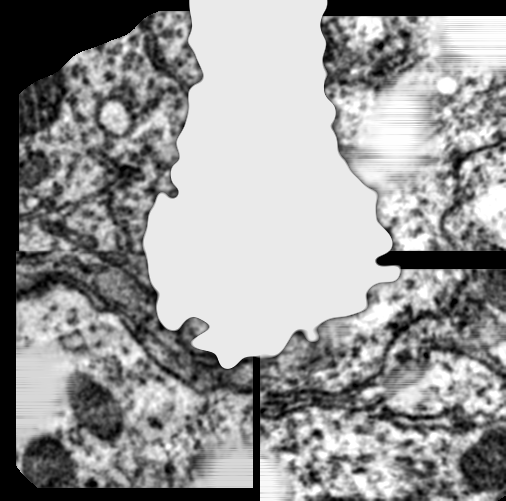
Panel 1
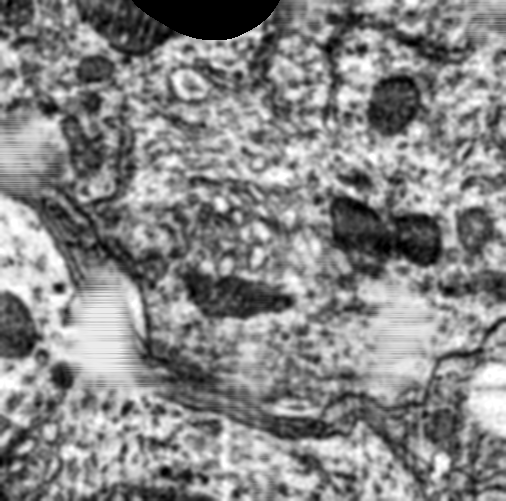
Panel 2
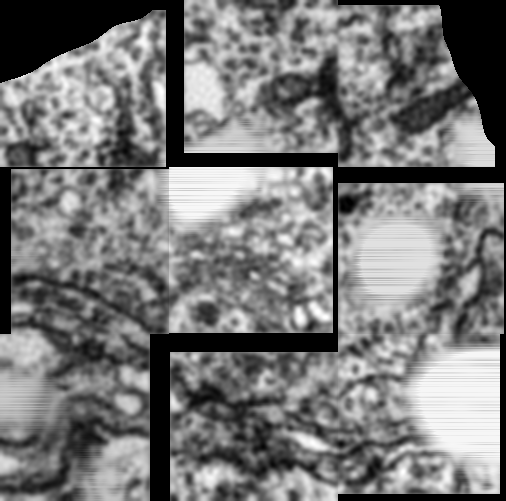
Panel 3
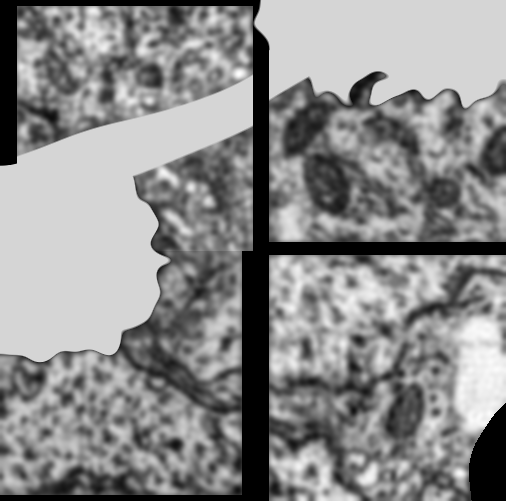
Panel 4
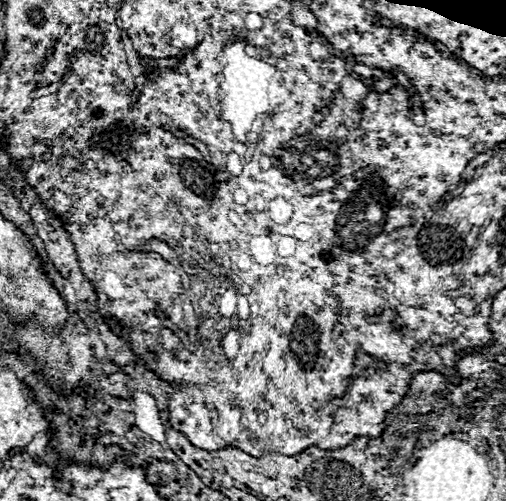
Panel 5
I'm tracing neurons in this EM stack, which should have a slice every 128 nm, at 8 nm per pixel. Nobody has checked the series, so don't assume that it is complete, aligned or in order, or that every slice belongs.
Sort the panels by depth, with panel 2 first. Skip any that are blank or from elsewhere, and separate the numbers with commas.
2, 1, 4, 3, 5

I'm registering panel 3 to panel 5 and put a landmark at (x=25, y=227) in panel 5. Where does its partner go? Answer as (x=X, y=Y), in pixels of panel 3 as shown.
(x=67, y=336)

